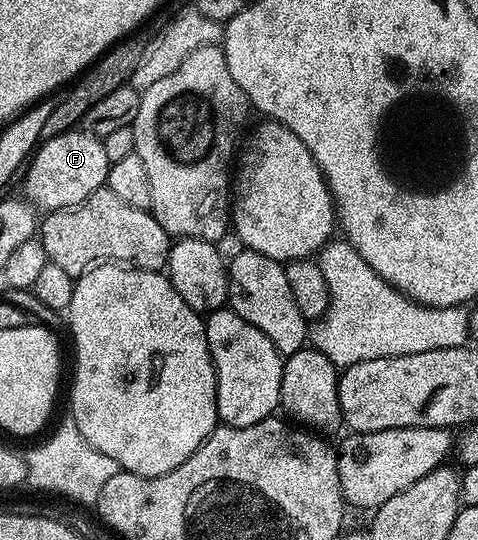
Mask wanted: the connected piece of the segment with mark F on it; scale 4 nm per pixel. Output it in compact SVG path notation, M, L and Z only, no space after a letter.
M70 129L67 133L51 137L39 147L41 149L30 157L23 174L23 196L37 210L73 209L94 195L94 191L105 188L110 163L106 159L104 142L95 133Z

